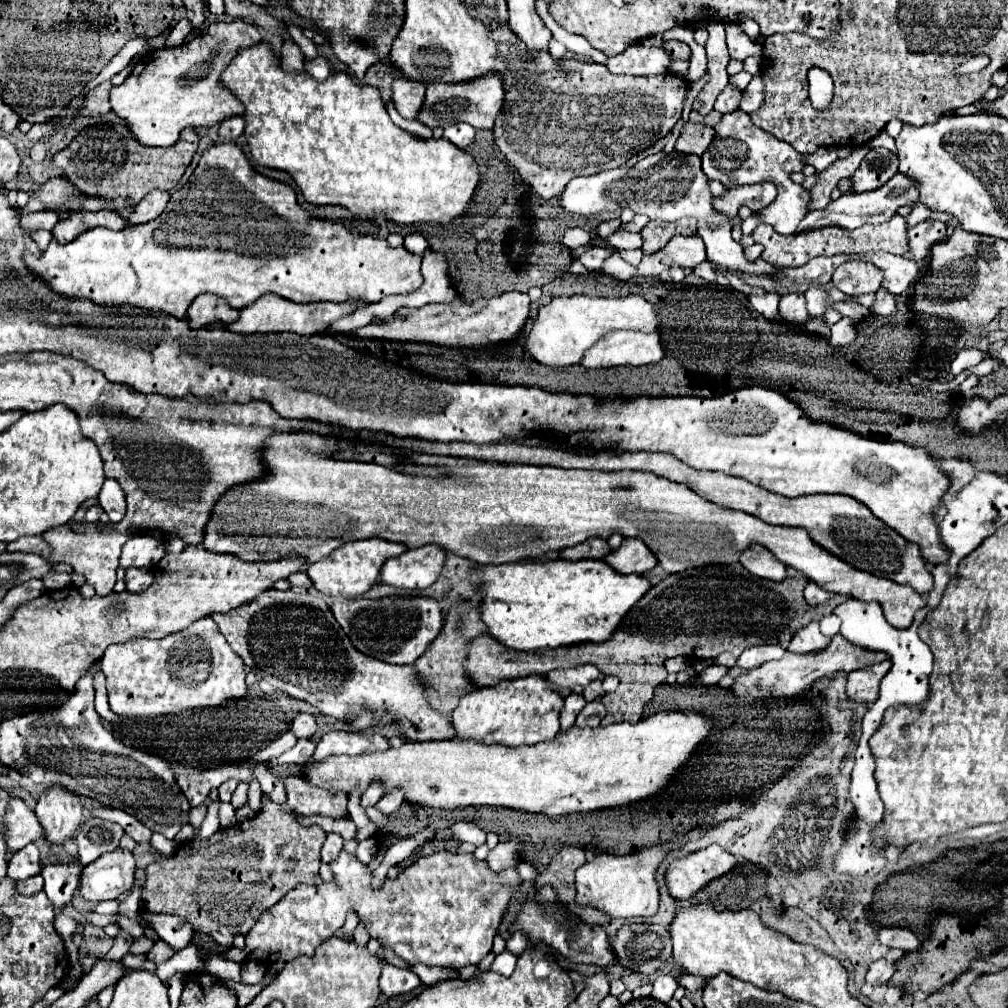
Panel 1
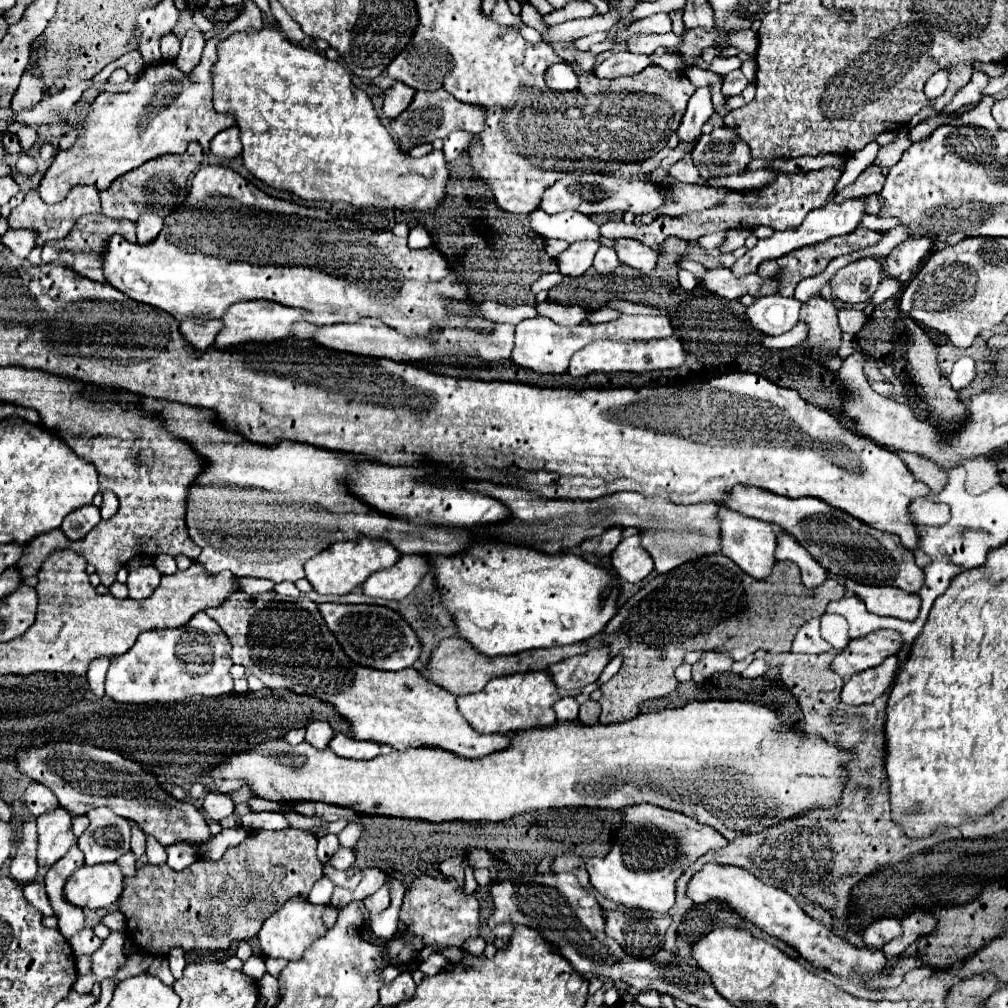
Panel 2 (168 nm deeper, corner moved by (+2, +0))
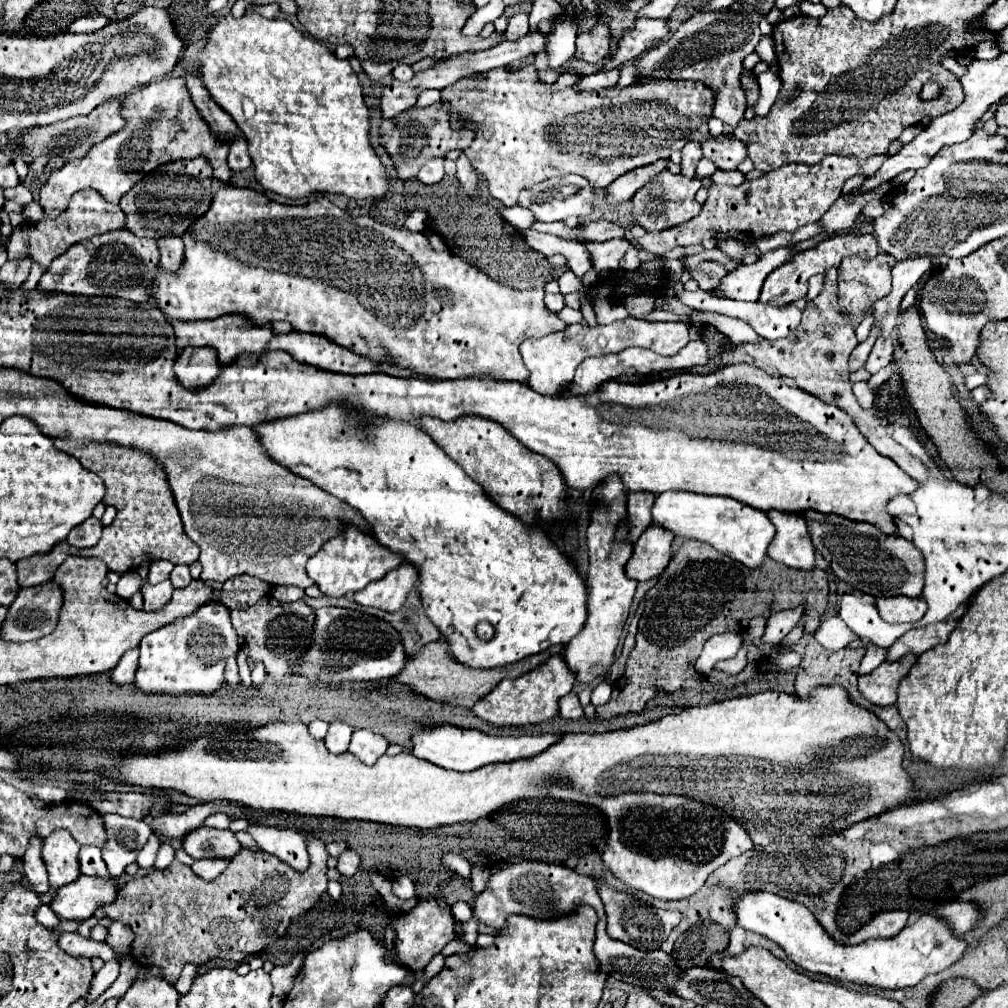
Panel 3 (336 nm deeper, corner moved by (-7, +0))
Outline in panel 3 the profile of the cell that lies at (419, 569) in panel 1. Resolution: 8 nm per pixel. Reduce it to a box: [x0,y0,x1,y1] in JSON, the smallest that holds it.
[354,562,418,612]

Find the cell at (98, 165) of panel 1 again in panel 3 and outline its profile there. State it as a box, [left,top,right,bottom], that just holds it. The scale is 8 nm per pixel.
[120,158,212,236]

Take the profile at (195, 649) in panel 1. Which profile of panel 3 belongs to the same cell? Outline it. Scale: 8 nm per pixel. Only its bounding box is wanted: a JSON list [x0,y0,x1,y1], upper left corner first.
[134,602,240,694]

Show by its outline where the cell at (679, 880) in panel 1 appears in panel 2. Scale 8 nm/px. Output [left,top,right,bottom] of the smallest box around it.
[687,862,921,988]

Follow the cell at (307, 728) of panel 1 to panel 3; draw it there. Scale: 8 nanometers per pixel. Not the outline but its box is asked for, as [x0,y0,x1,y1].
[324,722,354,754]

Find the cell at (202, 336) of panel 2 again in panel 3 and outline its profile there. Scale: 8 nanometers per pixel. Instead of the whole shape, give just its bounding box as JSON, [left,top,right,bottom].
[174,348,220,388]

